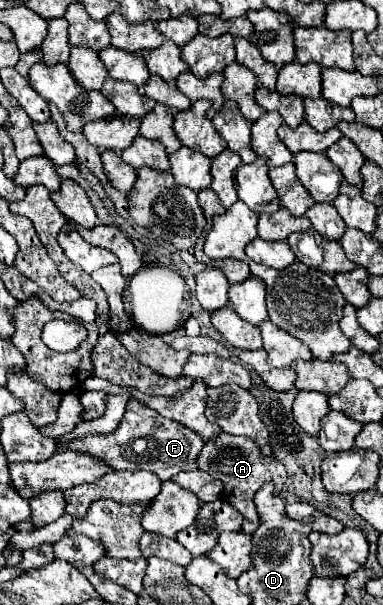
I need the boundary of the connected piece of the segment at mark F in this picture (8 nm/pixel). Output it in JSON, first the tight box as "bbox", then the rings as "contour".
{"bbox":[68,398,204,480],"contour":[[[134,398],[128,400],[126,414],[118,430],[106,436],[84,436],[68,444],[70,450],[92,454],[116,470],[150,470],[158,474],[160,480],[170,480],[178,472],[196,470],[196,456],[200,454],[202,446],[204,440],[190,428],[178,424],[176,420],[166,420],[164,416]]]}

